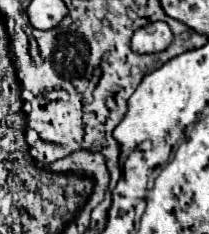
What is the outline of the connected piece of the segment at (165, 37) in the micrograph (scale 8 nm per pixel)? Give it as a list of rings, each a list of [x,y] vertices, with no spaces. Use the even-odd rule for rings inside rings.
[[[154,22],[148,26],[142,26],[140,30],[134,32],[130,40],[130,48],[138,54],[156,54],[164,52],[172,44],[172,32],[168,24],[164,22]]]

